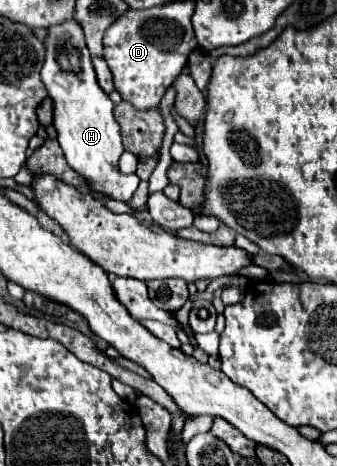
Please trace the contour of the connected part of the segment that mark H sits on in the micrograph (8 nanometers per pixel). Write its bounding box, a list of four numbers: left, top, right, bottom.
[42,22,140,204]

